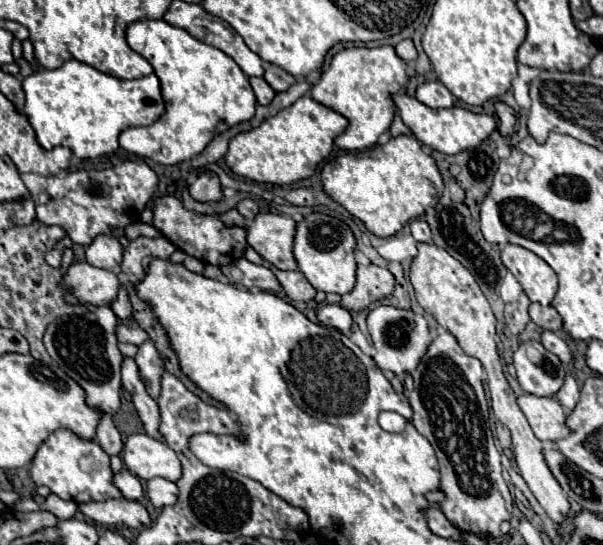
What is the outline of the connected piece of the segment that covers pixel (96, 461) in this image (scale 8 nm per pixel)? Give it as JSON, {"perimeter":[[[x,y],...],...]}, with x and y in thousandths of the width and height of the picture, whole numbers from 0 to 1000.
{"perimeter":[[[111,785],[91,789],[61,826],[51,862],[48,862],[55,884],[61,892],[78,892],[88,906],[95,906],[104,917],[118,917],[128,925],[138,921],[174,921],[184,914],[201,914],[197,899],[184,888],[184,848],[181,833],[158,811],[141,807],[128,800],[124,793],[114,793]]]}

